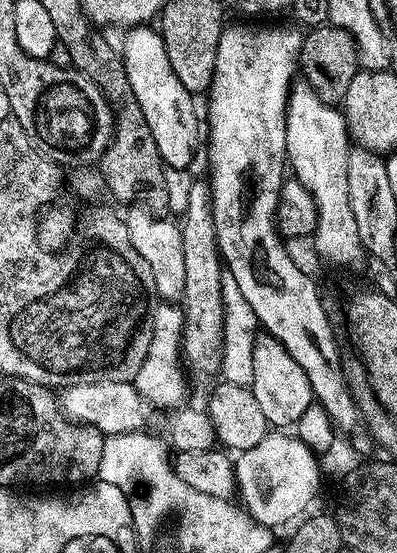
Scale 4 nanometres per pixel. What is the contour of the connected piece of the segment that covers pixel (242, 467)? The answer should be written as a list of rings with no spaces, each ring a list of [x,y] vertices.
[[[273,431],[261,440],[260,445],[242,449],[235,457],[235,497],[240,508],[260,525],[285,525],[297,509],[301,509],[317,493],[321,485],[321,469],[317,466],[318,454],[308,449],[296,435]]]

